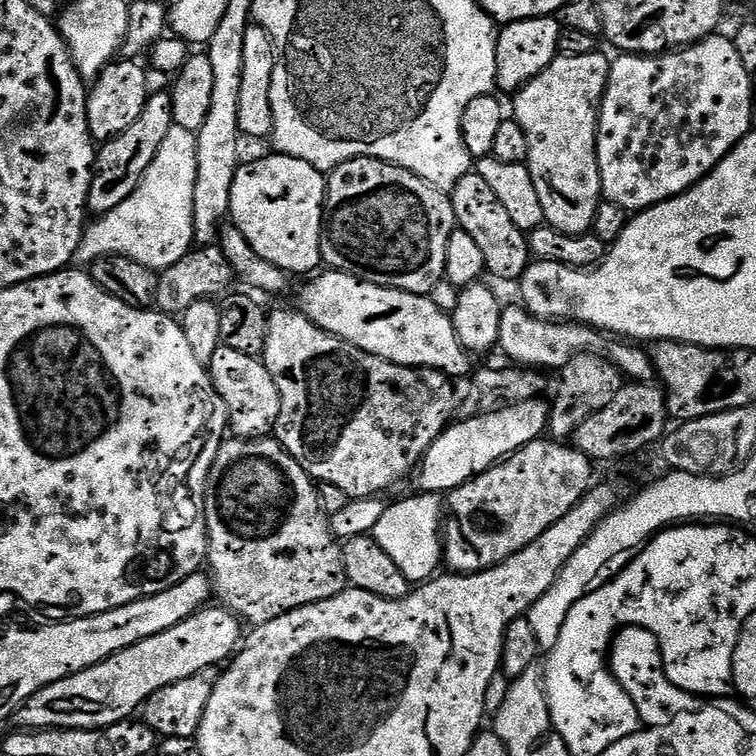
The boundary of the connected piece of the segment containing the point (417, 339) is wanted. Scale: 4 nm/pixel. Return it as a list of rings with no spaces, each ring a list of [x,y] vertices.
[[[335,270],[321,271],[309,280],[312,281],[300,292],[298,311],[314,322],[314,326],[341,336],[346,342],[386,362],[411,368],[433,368],[449,378],[469,375],[470,356],[462,342],[458,342],[451,315],[438,310],[431,295],[419,296],[378,286]]]

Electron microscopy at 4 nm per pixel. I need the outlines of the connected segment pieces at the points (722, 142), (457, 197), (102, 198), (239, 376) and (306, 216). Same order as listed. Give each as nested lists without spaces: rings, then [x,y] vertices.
[[[713,34],[700,41],[699,44],[689,44],[679,50],[669,50],[655,56],[639,54],[620,54],[611,61],[612,69],[608,75],[608,85],[600,103],[600,121],[596,131],[596,153],[598,154],[598,170],[600,171],[600,191],[603,199],[614,202],[629,210],[653,208],[664,200],[680,196],[688,188],[693,188],[703,176],[708,175],[730,154],[730,150],[743,136],[753,131],[752,124],[752,80],[753,73],[742,66],[738,58],[738,50],[734,50],[731,39],[726,35]]]
[[[473,170],[455,184],[450,199],[459,231],[470,234],[470,238],[474,238],[482,250],[487,275],[497,276],[500,280],[519,281],[532,260],[528,237],[522,230],[518,230],[518,226],[514,226],[510,213],[502,207],[502,202],[498,202],[494,190],[490,190],[488,183]]]
[[[161,90],[149,95],[146,106],[142,106],[142,114],[122,134],[113,140],[105,140],[99,145],[96,154],[96,167],[92,173],[90,190],[88,191],[87,211],[93,217],[105,216],[118,202],[126,202],[130,194],[142,182],[142,174],[146,174],[146,166],[154,162],[158,154],[158,146],[166,139],[172,129],[172,93]]]
[[[221,346],[207,369],[216,392],[222,398],[222,402],[226,402],[231,431],[242,440],[267,437],[275,429],[276,419],[280,417],[280,395],[278,386],[274,386],[274,378],[270,378],[270,370],[266,370],[263,359],[238,354],[238,350]]]
[[[271,155],[252,160],[249,164],[248,161],[241,163],[240,169],[234,174],[234,186],[230,190],[231,223],[244,235],[246,242],[250,242],[250,246],[254,246],[254,250],[266,258],[266,262],[274,262],[274,266],[289,274],[315,273],[322,264],[320,234],[324,230],[325,173],[293,156]]]

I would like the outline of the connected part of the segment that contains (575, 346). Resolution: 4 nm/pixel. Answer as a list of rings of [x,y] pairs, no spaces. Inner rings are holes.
[[[509,303],[505,307],[502,323],[498,329],[499,351],[504,351],[512,359],[509,361],[513,365],[531,366],[537,370],[549,370],[548,368],[559,370],[580,352],[593,352],[594,355],[603,356],[604,359],[609,360],[619,370],[621,377],[629,381],[648,382],[653,379],[652,357],[645,349],[644,352],[640,349],[643,347],[639,343],[617,342],[605,333],[579,322],[544,320],[519,303],[516,304]]]

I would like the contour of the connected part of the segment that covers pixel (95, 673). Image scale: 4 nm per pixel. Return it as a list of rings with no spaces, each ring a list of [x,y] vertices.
[[[205,606],[196,615],[178,622],[178,626],[143,639],[104,659],[102,663],[36,691],[16,711],[13,725],[33,731],[44,728],[105,728],[129,719],[156,690],[173,685],[182,678],[190,678],[190,674],[223,665],[241,643],[242,621],[223,606],[212,607]]]

